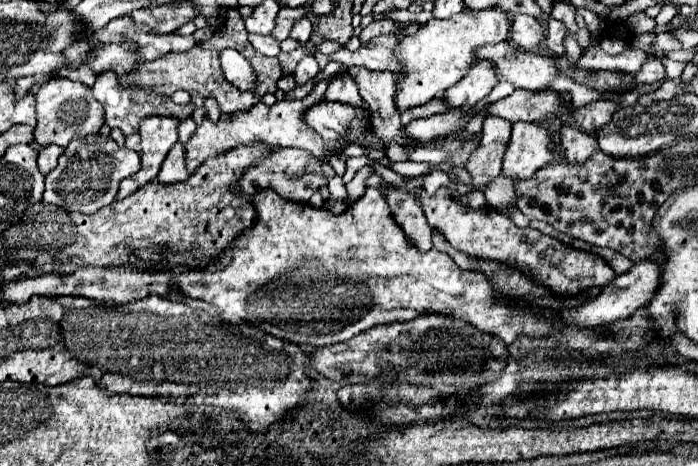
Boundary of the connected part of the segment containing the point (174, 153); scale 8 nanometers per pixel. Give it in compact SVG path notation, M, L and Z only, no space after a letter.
M178 141L166 155L160 175L156 179L160 183L178 183L188 177L190 177L190 173L186 171L186 149L184 149L184 143Z

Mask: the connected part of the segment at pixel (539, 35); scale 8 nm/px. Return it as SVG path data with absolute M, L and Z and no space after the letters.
M516 15L512 21L512 43L516 43L516 47L524 47L524 49L534 49L540 41L546 39L546 27L530 17L530 15Z

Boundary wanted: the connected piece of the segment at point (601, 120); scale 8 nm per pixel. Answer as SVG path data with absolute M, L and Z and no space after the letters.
M600 99L600 101L594 101L594 103L588 103L588 105L580 107L572 115L582 129L598 131L600 127L604 127L604 123L608 123L608 119L614 115L616 109L618 109L616 103Z

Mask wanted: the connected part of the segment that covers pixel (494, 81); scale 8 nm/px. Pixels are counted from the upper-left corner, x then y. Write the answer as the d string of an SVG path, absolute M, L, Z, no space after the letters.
M480 61L476 63L476 67L472 67L472 71L454 87L450 87L444 93L444 99L450 107L460 107L466 111L470 111L478 101L486 99L488 93L498 85L498 75L494 69L494 63Z

